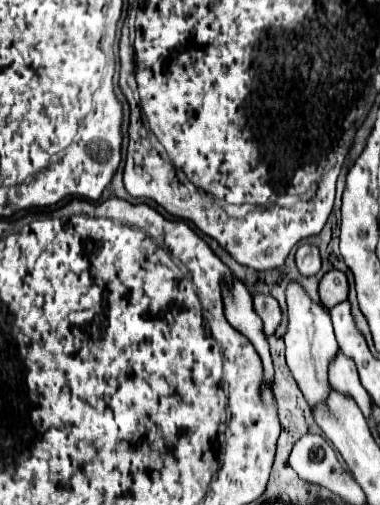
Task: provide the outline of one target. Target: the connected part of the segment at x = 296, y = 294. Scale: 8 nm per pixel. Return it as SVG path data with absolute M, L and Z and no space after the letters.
M289 282L287 290L285 290L285 298L287 298L287 316L289 316L287 332L285 332L287 366L293 374L293 378L297 380L301 392L305 394L309 406L313 408L315 404L319 404L327 398L327 392L329 392L327 364L335 356L339 346L337 346L337 340L333 334L329 312L321 304L313 302L309 298L309 294L305 294L305 290L301 290L301 284Z

